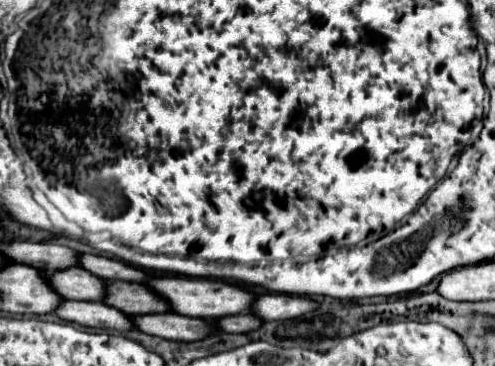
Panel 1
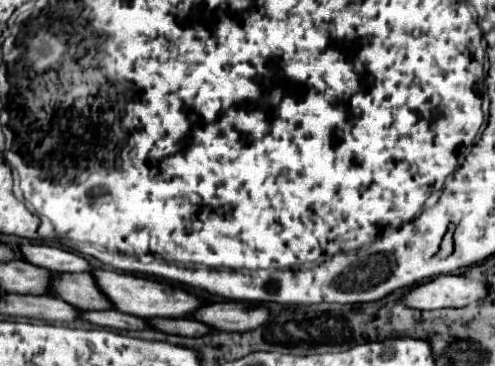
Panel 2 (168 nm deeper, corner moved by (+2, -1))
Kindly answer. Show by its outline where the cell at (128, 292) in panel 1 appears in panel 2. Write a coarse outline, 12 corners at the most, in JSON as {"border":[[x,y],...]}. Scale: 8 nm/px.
{"border":[[89,272],[57,274],[55,296],[81,310],[111,310]]}

